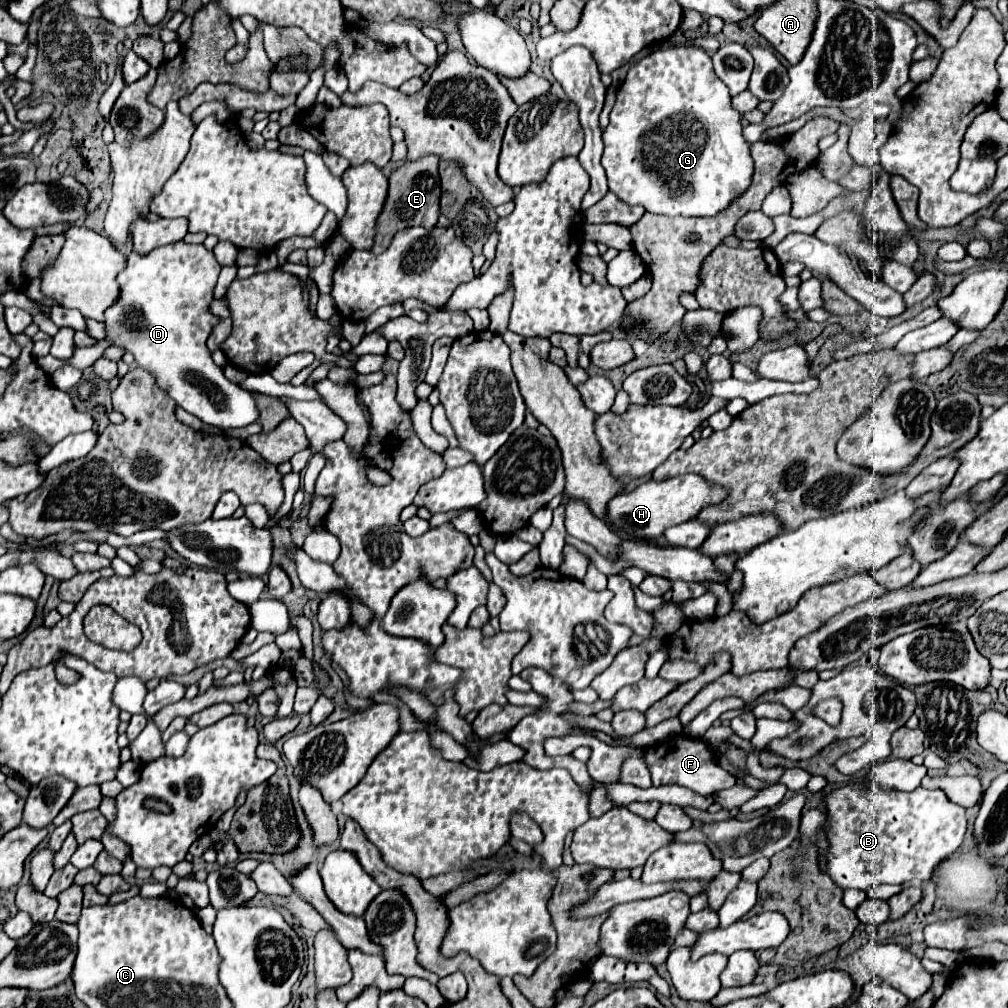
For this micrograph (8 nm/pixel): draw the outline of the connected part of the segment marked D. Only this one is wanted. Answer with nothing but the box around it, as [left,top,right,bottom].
[107,242,259,430]

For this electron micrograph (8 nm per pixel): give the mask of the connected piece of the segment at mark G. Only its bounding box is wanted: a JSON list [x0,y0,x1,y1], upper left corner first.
[601,46,753,216]

